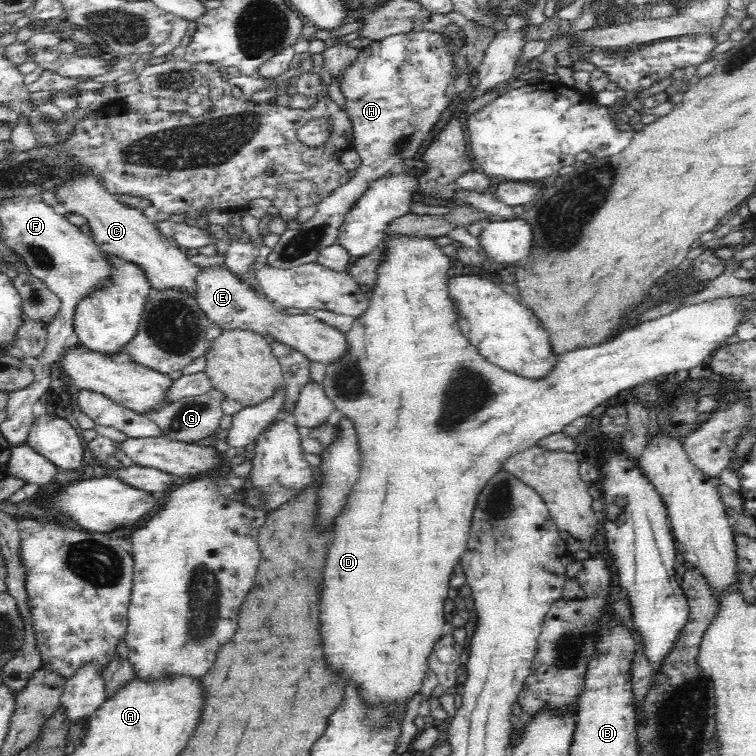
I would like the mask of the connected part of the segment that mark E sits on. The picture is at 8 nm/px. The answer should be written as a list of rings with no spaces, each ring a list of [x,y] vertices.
[[[226,267],[201,268],[195,276],[195,299],[212,322],[226,330],[250,330],[270,342],[279,342],[307,356],[310,360],[328,364],[340,358],[346,350],[345,333],[318,320],[310,314],[288,314],[284,307],[270,300],[262,292],[252,289],[248,282]]]

